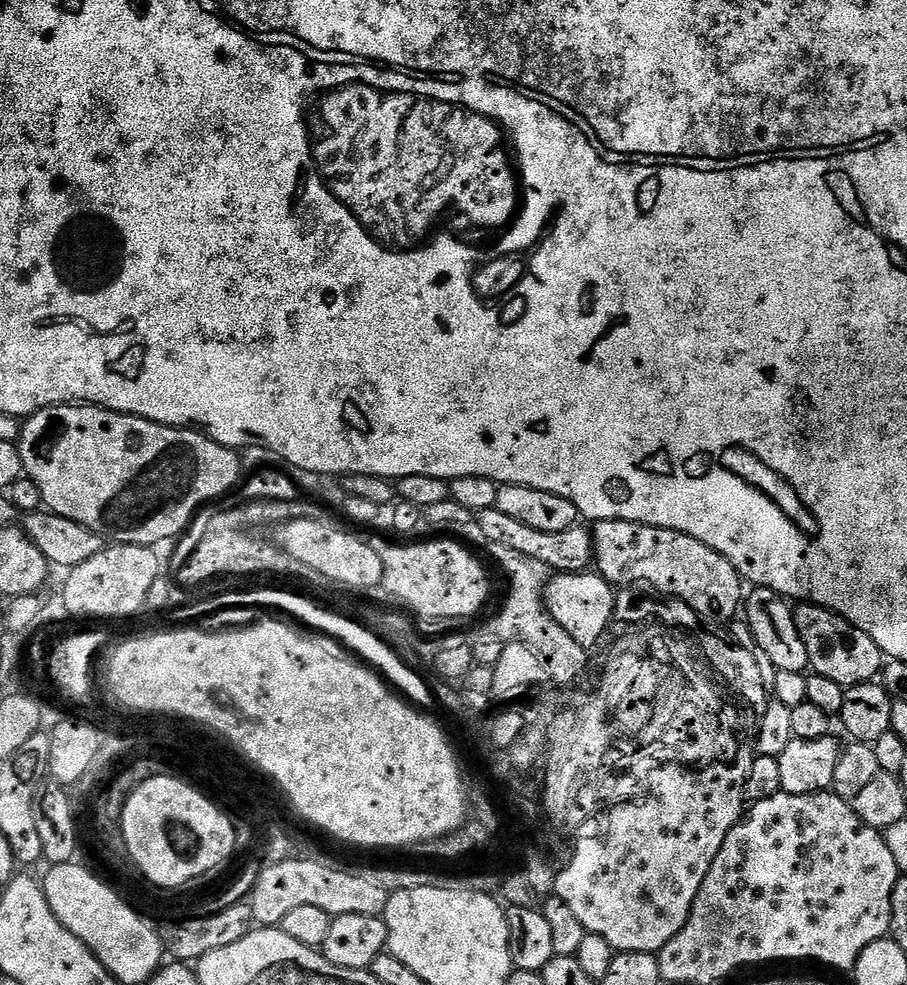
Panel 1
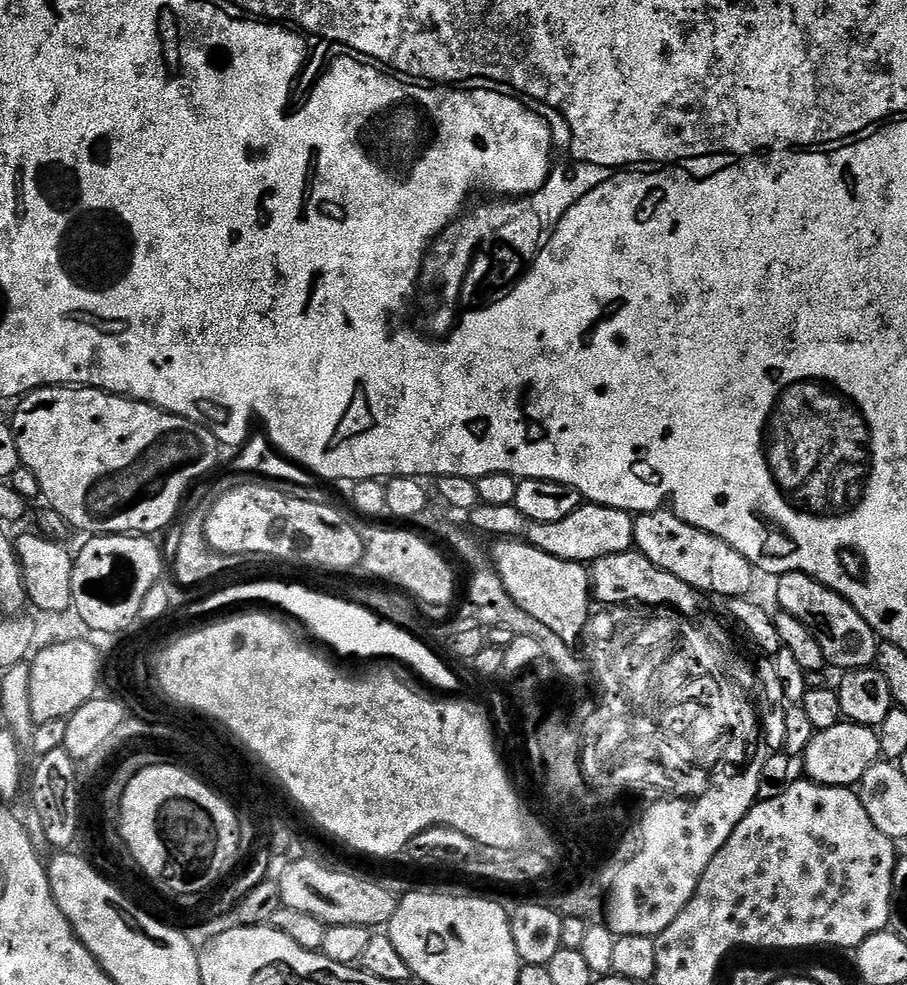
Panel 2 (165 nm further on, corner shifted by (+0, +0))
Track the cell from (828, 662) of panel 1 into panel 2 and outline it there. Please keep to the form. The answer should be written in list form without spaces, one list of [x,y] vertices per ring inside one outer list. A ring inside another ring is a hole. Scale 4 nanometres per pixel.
[[[787,572],[775,581],[776,600],[779,611],[798,618],[814,634],[814,638],[821,647],[825,665],[851,670],[854,668],[871,668],[876,662],[876,645],[878,637],[874,629],[834,590],[822,586],[814,578],[801,572]]]

